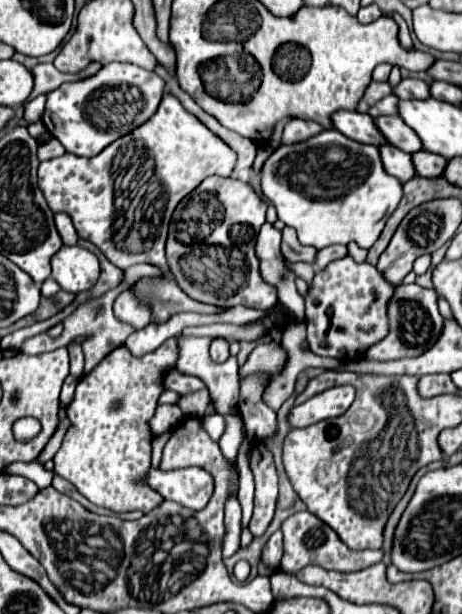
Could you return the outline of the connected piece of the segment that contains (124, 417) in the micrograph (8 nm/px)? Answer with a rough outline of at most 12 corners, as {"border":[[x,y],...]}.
{"border":[[176,338],[122,346],[78,382],[54,472],[146,514],[148,420]]}

